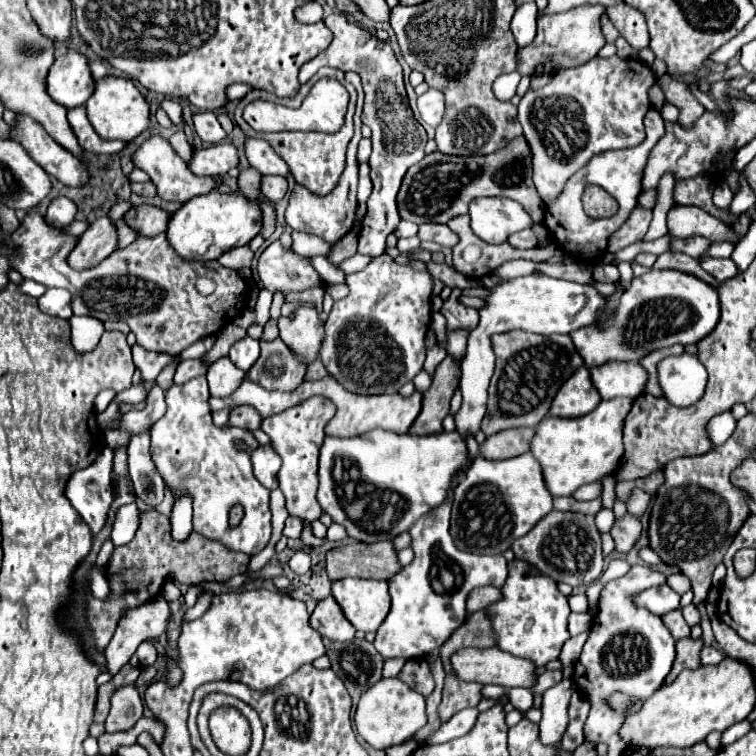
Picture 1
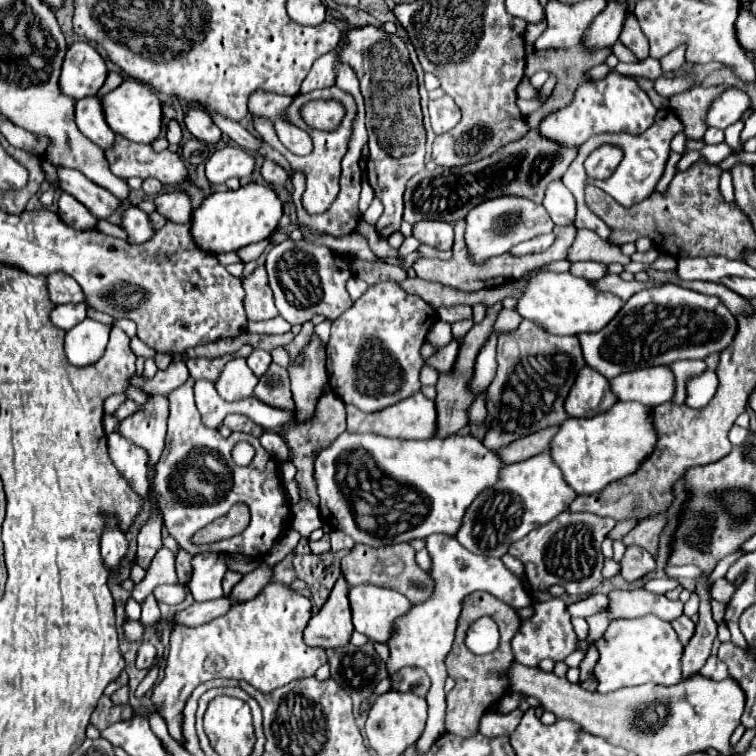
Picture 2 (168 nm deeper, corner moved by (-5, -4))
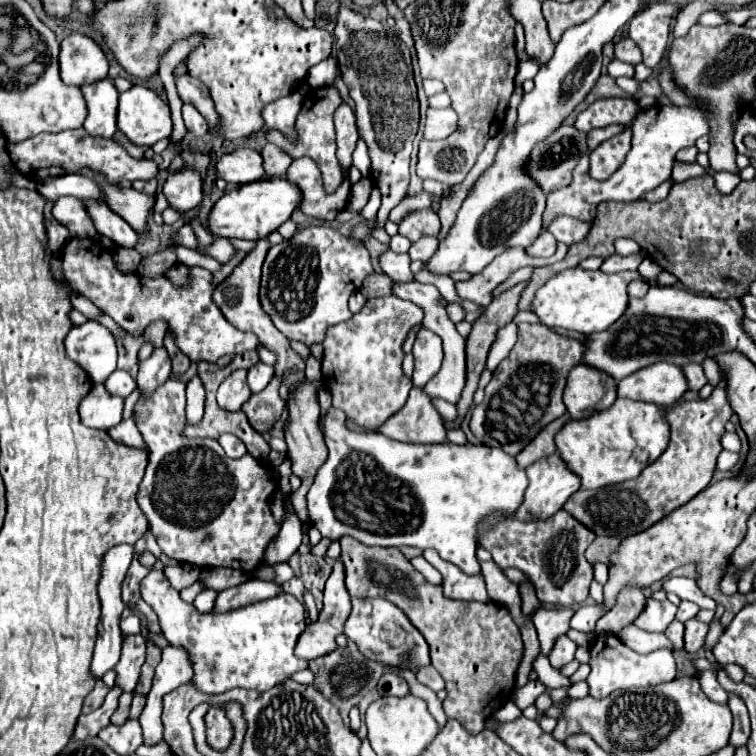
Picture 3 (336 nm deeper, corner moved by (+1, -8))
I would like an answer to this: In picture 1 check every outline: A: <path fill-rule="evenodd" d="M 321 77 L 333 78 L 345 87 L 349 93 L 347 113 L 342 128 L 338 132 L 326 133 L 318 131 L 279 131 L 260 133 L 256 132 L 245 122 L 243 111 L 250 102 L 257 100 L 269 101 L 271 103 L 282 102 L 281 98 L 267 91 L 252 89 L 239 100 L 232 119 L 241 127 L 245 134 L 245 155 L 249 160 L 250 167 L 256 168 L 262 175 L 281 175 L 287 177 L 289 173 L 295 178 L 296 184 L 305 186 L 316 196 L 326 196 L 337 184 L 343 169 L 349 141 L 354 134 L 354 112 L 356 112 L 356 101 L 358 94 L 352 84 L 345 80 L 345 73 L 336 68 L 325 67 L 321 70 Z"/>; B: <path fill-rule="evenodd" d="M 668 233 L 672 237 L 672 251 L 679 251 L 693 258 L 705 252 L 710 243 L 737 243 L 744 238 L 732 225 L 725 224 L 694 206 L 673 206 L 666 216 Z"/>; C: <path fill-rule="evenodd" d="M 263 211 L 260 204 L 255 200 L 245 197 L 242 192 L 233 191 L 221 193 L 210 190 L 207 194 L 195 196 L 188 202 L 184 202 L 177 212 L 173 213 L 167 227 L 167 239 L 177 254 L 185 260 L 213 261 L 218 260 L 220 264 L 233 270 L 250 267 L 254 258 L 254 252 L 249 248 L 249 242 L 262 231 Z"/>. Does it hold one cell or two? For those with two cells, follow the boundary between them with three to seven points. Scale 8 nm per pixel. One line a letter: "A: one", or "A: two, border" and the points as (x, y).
A: two, border (245, 137), (259, 136), (265, 139), (286, 164), (290, 172)
B: two, border (672, 239), (701, 236), (709, 243)
C: two, border (248, 245), (245, 243), (233, 247), (225, 251), (218, 259)

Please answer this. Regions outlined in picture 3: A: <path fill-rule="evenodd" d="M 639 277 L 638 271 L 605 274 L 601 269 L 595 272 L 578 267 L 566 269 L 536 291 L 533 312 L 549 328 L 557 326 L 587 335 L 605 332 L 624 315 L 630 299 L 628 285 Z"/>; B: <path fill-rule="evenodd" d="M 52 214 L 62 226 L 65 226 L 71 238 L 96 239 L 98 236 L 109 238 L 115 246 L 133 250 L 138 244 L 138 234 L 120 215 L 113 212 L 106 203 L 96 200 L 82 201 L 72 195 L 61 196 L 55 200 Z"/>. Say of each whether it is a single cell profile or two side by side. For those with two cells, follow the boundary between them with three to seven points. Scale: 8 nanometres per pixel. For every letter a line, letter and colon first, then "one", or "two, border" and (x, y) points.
A: one
B: two, border (85, 201), (85, 210), (98, 235)

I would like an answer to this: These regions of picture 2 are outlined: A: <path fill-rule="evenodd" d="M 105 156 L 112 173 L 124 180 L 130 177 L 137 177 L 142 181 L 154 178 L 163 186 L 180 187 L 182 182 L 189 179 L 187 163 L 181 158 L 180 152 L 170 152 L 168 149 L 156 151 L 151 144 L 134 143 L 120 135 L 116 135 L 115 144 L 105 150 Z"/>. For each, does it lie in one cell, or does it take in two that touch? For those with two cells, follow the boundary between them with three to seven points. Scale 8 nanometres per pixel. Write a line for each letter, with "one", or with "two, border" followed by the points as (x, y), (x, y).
A: one

